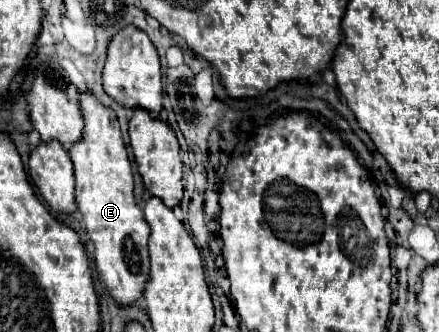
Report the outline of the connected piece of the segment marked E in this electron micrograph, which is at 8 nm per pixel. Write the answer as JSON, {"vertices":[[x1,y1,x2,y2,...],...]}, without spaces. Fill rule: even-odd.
{"vertices":[[80,93,80,103,84,115,84,135,82,141,74,143,74,147,70,149,70,159,74,163,74,175,76,175,76,205,82,213,86,235,94,245,94,263,104,289,118,305,136,305,144,297,146,279,150,279,150,269,146,269,150,227,142,215,142,209,134,201,134,193,132,193,134,181,132,181,128,151,122,141,120,125,116,121,114,111,104,107,94,95,86,95,86,93]]}

